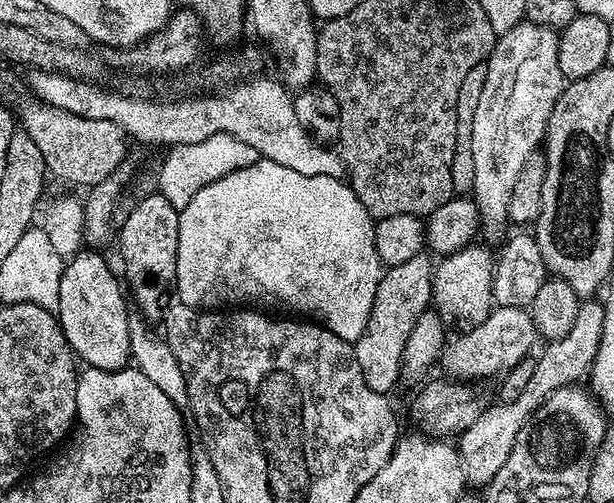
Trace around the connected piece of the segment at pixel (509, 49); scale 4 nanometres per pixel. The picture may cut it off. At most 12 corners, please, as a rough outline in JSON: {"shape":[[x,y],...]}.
{"shape":[[558,32],[498,38],[473,118],[471,198],[509,223],[567,82]]}

